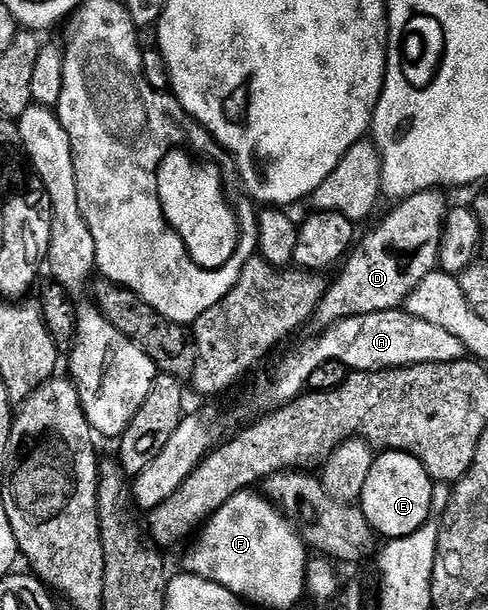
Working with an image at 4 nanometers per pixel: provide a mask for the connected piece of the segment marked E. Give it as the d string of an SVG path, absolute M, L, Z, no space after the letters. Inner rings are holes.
M385 450L374 459L371 474L367 474L367 482L363 482L359 507L378 537L390 536L393 542L399 542L430 520L434 485L427 470L414 456Z

